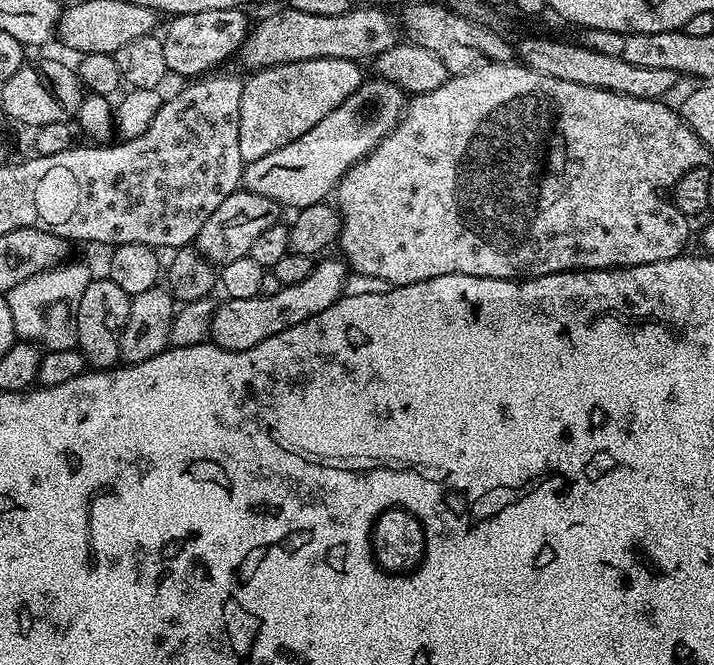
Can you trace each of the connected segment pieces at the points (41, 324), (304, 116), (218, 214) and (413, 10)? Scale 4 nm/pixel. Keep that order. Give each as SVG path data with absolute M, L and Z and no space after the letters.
M72 263L57 264L55 268L34 274L34 278L18 282L18 286L7 292L10 318L14 318L14 330L21 341L31 342L50 352L77 347L78 302L82 302L82 294L94 278L94 272L84 264Z
M310 58L302 62L275 64L273 68L262 68L253 71L249 75L252 77L247 77L244 80L244 89L242 90L242 106L238 118L238 154L242 154L245 162L257 160L263 158L265 154L270 154L270 150L282 150L282 146L294 142L294 138L302 138L302 134L306 134L306 130L314 130L314 126L318 126L318 122L322 122L322 118L326 118L326 114L330 114L330 110L338 110L338 106L342 106L342 102L346 102L346 98L350 98L350 94L354 94L354 90L358 90L358 86L364 83L366 73L360 68L363 67L357 61L347 60L346 58Z
M243 190L231 192L226 202L222 202L222 206L218 206L218 210L214 210L214 214L206 218L206 222L202 222L202 230L198 230L194 247L212 264L217 266L229 264L234 262L234 258L248 255L250 246L254 246L254 241L269 226L278 223L281 219L280 215L282 215L280 205L275 204L270 198L262 198L260 194Z
M412 4L404 12L404 20L408 23L407 39L430 50L430 54L438 54L438 58L442 58L442 63L446 65L448 73L453 76L460 76L484 64L507 64L513 59L514 48L513 45L512 48L508 45L506 37L499 36L492 28L487 28L487 23L460 16L451 7L443 8L440 4Z

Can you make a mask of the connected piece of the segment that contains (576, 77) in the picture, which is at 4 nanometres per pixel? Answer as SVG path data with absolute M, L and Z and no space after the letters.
M538 36L528 37L526 40L521 42L520 48L518 44L518 60L519 63L523 64L525 68L534 70L538 74L546 74L550 78L562 78L562 82L578 82L578 86L590 86L591 88L605 88L607 92L617 92L618 94L626 94L627 96L633 96L634 98L646 98L647 100L659 100L661 98L667 97L667 92L675 86L676 80L678 80L678 74L674 70L649 70L648 68L643 66L629 66L628 63L619 61L618 58L607 56L607 54L598 54L596 50L590 50L589 48L585 47L584 44L579 42L573 42L573 44L570 44L566 40L542 40Z

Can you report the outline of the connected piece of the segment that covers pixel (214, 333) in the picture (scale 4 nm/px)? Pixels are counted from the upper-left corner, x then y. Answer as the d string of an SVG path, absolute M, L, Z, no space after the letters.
M324 259L313 263L310 274L306 274L302 282L283 285L278 294L225 299L224 304L217 303L212 314L211 343L226 352L245 352L250 346L258 346L258 342L266 342L266 338L274 338L274 334L282 334L282 330L290 330L290 326L298 326L298 322L306 322L306 318L326 310L326 306L344 295L344 280L350 269L343 259Z

